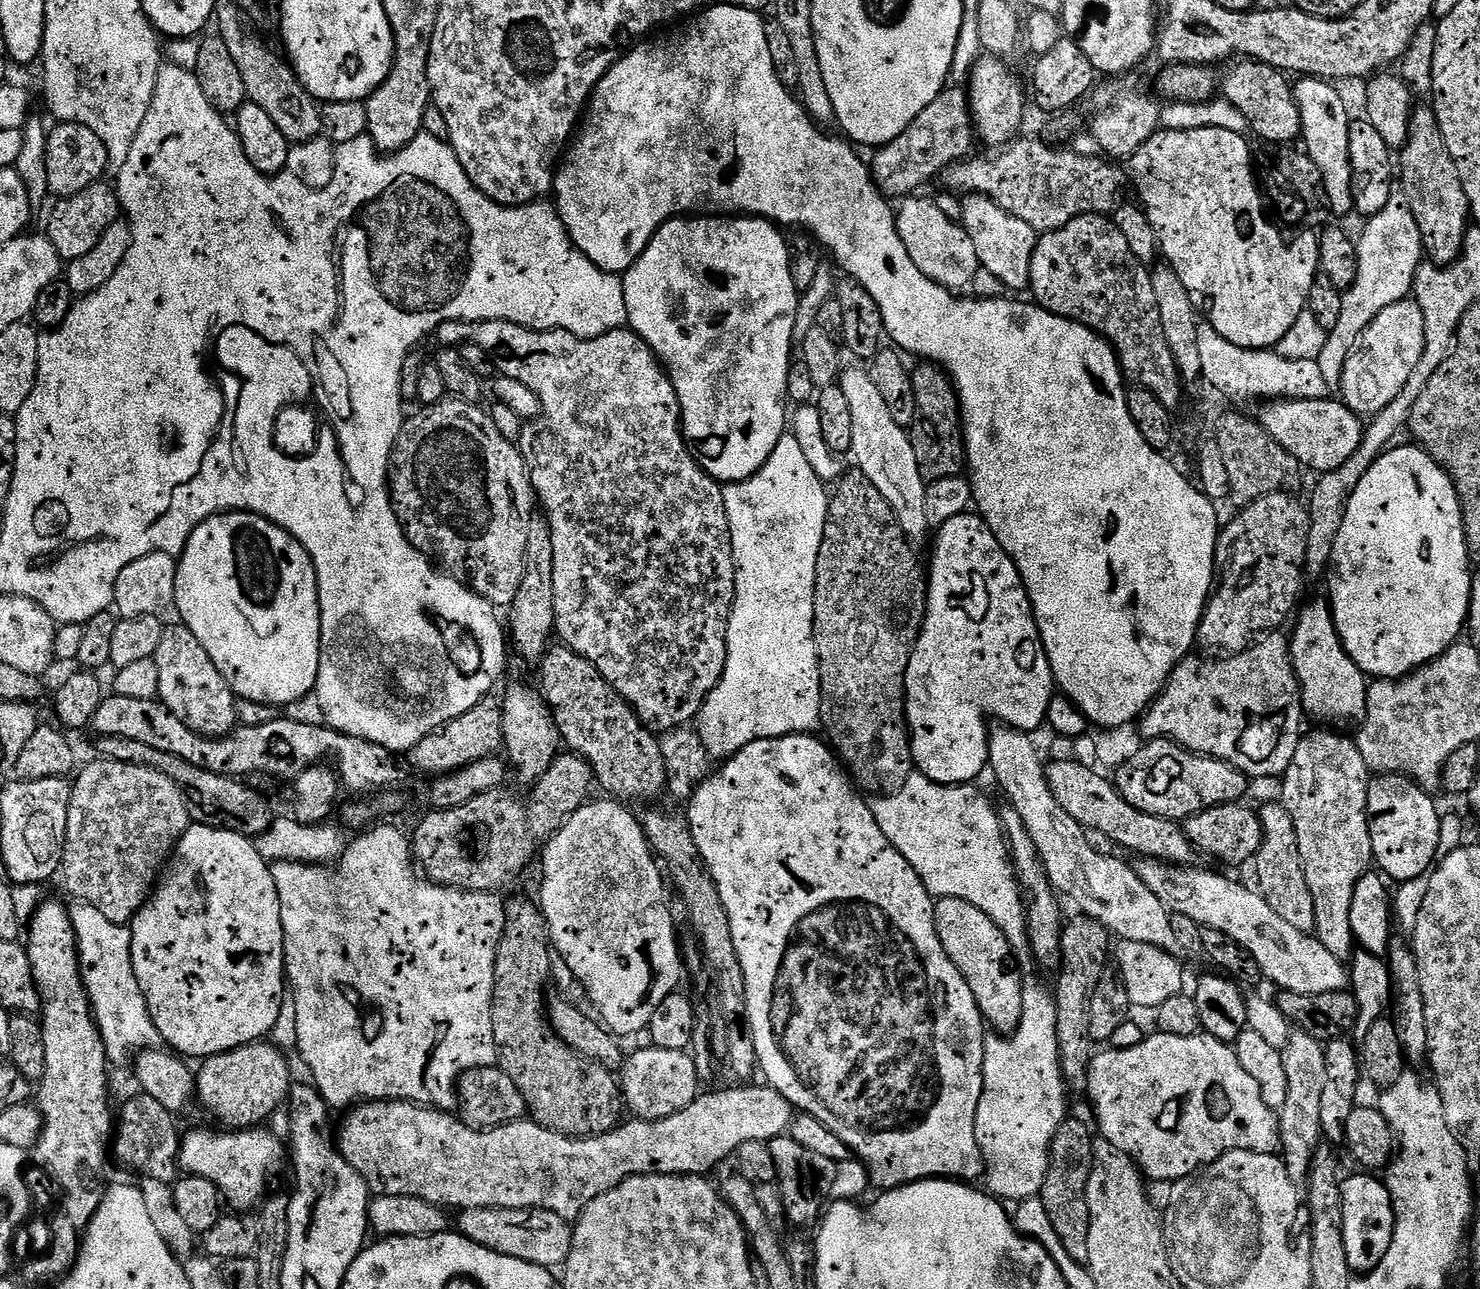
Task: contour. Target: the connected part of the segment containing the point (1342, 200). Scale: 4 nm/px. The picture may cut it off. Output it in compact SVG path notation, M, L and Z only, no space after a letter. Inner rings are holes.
M1300 78L1294 91L1302 118L1302 144L1306 153L1321 171L1324 183L1323 199L1336 212L1353 211L1350 162L1350 115L1335 83L1319 78Z

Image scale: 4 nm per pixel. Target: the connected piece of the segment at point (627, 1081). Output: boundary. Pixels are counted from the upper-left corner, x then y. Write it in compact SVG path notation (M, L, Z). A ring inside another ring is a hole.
M647 1047L623 1061L620 1068L622 1096L627 1109L632 1110L635 1117L643 1120L664 1119L684 1110L699 1096L701 1077L691 1053Z

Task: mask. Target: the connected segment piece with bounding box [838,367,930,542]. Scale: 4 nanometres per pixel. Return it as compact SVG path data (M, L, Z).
M845 367L841 371L838 386L846 398L846 406L850 406L850 423L854 426L850 456L856 459L855 467L874 486L878 486L878 494L890 502L902 530L909 540L919 542L930 536L928 519L926 518L926 490L928 484L918 470L918 458L914 458L912 437L890 415L886 401L878 386L874 386L871 375L860 368Z

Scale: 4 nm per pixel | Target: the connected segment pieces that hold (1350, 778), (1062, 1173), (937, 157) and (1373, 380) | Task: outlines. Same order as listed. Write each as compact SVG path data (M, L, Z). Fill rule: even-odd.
M1316 730L1320 732L1312 732L1301 735L1298 750L1294 750L1294 758L1290 762L1290 766L1284 772L1282 783L1284 789L1281 790L1279 799L1284 805L1284 809L1290 814L1290 818L1294 818L1294 830L1298 834L1298 854L1302 858L1302 870L1306 874L1306 884L1310 890L1310 895L1314 898L1314 922L1316 923L1315 937L1322 942L1322 946L1326 946L1326 950L1330 950L1330 954L1334 954L1339 960L1347 961L1348 955L1354 949L1354 941L1352 939L1352 931L1350 930L1350 902L1354 899L1354 886L1358 886L1358 878L1365 876L1373 867L1372 859L1372 839L1370 838L1370 826L1368 821L1368 781L1370 773L1366 766L1366 758L1362 758L1362 754L1358 750L1355 739L1351 735L1341 734L1336 730Z
M1065 1119L1052 1139L1052 1147L1048 1149L1048 1169L1039 1194L1050 1222L1056 1220L1055 1233L1061 1238L1063 1246L1068 1244L1067 1253L1072 1252L1070 1257L1083 1265L1088 1263L1084 1259L1084 1236L1090 1238L1090 1206L1086 1202L1086 1186L1090 1182L1093 1155L1092 1136L1087 1126L1080 1120ZM1068 1228L1072 1228L1072 1236L1068 1236ZM1072 1240L1076 1240L1076 1248L1072 1248Z
M945 87L940 96L934 98L934 102L930 102L914 122L910 122L901 136L883 145L873 155L877 155L870 160L873 181L885 196L907 198L919 193L923 184L930 183L935 176L937 179L951 164L963 161L977 140L967 91L963 87Z
M1414 298L1386 306L1386 310L1362 330L1362 338L1354 342L1354 350L1350 350L1350 358L1346 358L1338 389L1342 403L1361 418L1371 418L1390 406L1390 402L1402 394L1402 386L1406 386L1410 374L1414 374L1425 342L1426 318L1422 318L1422 310Z

